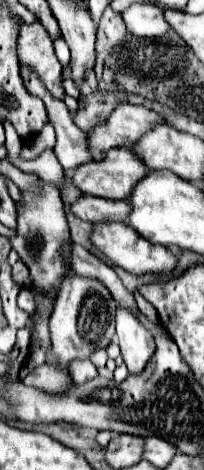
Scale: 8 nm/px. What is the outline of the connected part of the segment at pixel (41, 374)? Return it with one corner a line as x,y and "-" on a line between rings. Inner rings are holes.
42,364
24,378
24,384
50,394
64,394
72,388
72,378
66,372
58,372
58,368
50,364

